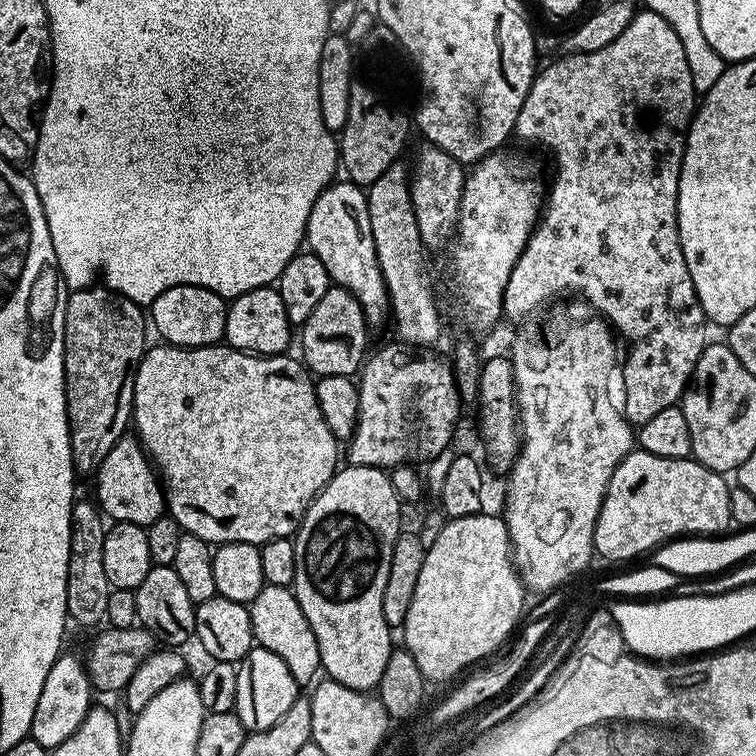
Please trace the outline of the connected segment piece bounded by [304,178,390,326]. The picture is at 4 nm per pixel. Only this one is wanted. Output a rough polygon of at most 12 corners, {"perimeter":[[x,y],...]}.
{"perimeter":[[347,178],[318,194],[307,251],[365,320],[389,319],[368,198]]}

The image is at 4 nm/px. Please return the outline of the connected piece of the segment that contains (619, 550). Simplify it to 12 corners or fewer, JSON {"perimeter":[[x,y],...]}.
{"perimeter":[[633,450],[604,489],[597,557],[729,527],[730,484]]}

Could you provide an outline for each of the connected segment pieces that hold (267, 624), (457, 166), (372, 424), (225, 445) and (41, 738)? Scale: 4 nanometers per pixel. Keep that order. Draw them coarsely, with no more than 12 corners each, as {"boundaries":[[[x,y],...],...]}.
{"boundaries":[[[292,588],[252,599],[255,643],[297,686],[322,672],[318,642]],[[425,143],[410,198],[425,249],[447,249],[466,168]],[[388,344],[358,373],[348,464],[438,455],[462,401],[451,363]],[[149,347],[132,418],[167,515],[295,537],[338,471],[313,377]],[[61,654],[34,706],[31,739],[58,747],[93,707],[83,659]]]}

